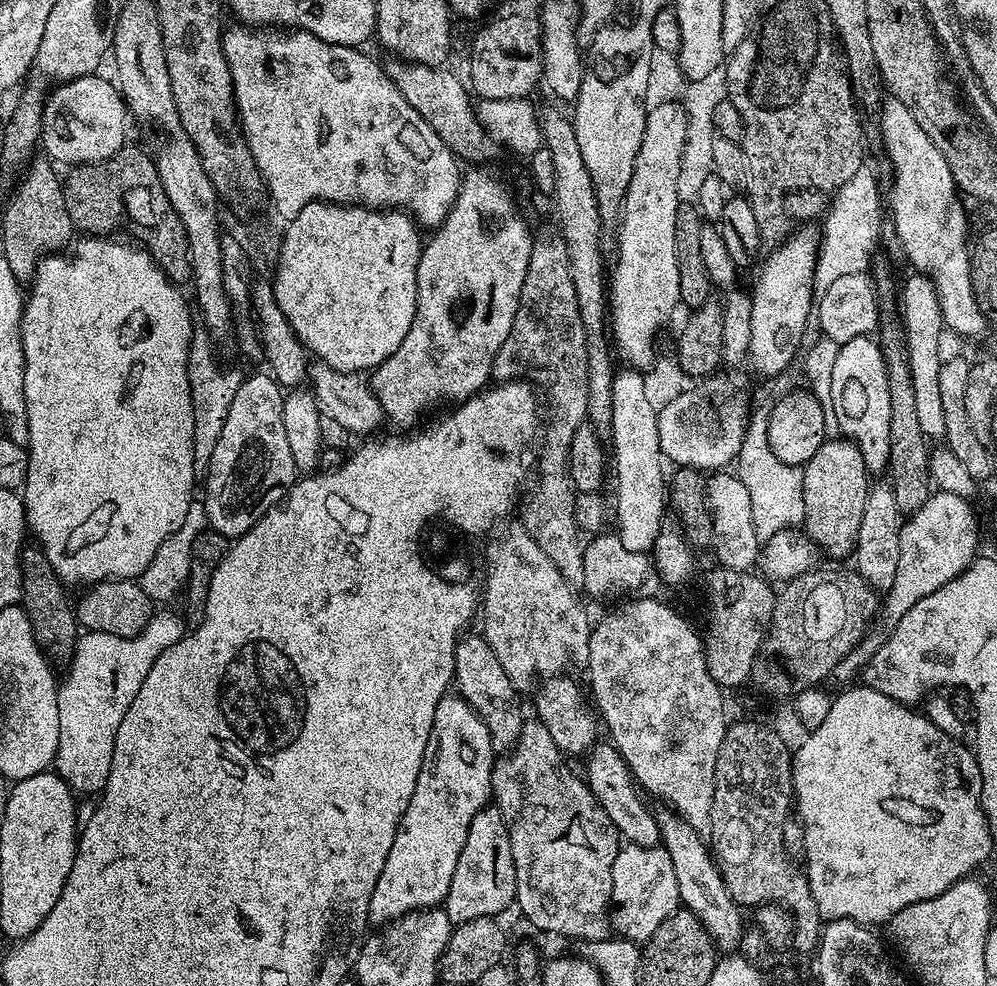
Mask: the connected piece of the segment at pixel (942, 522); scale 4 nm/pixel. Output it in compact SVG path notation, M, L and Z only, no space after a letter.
M937 491L901 523L898 570L894 570L894 582L883 593L882 615L878 620L884 630L895 628L910 606L934 595L939 588L961 576L977 559L976 543L980 540L980 528L976 525L976 512L968 503L965 497L953 492Z

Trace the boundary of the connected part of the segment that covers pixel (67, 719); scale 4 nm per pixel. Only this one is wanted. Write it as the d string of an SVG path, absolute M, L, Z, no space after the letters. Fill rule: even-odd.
M156 610L137 636L115 637L85 631L79 637L78 658L67 665L68 673L64 678L62 676L56 689L58 750L54 768L68 781L73 793L99 794L104 791L110 762L114 758L118 726L122 726L122 718L126 718L126 710L130 710L130 702L134 702L134 694L138 694L158 654L185 636L186 624L181 617L180 620L172 612Z

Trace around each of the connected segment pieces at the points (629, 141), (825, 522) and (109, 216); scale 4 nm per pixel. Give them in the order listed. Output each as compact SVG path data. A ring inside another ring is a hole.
M616 23L601 26L591 35L592 45L588 52L586 48L581 88L574 101L576 109L570 112L574 134L578 138L578 150L582 150L582 162L586 162L586 170L596 191L600 222L603 231L610 234L617 231L635 156L642 143L647 120L644 95L654 47L648 32L640 32L640 24L631 28L629 23ZM591 112L597 120L588 116Z
M828 438L818 446L814 458L802 465L802 471L803 535L836 560L851 557L856 551L858 526L862 526L862 510L866 510L870 491L870 473L862 462L862 454L851 440Z
M125 144L110 158L94 163L73 165L63 179L66 212L70 216L73 227L88 236L108 236L112 230L126 230L135 243L138 243L153 262L168 275L168 279L177 286L184 286L191 281L192 267L188 253L188 239L185 228L177 212L170 205L170 200L158 178L155 159L140 148Z

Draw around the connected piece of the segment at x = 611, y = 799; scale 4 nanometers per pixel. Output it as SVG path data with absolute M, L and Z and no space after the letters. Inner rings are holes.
M600 742L587 753L583 761L583 779L588 788L594 794L598 806L606 810L606 818L614 822L614 826L620 831L621 837L629 844L637 844L643 848L654 848L661 843L656 812L644 805L645 797L636 796L638 785L632 779L632 771L626 766L622 754L611 742ZM588 760L588 761L587 761ZM644 799L644 800L643 800Z

